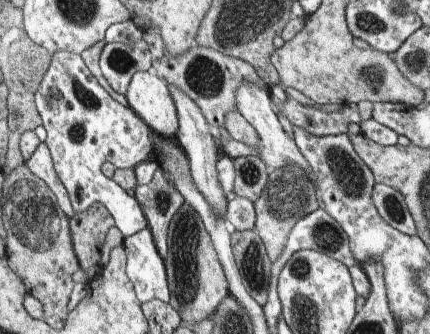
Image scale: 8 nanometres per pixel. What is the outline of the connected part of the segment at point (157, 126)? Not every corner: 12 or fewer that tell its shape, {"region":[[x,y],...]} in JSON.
{"region":[[134,74],[129,108],[160,138],[179,130],[169,86]]}

